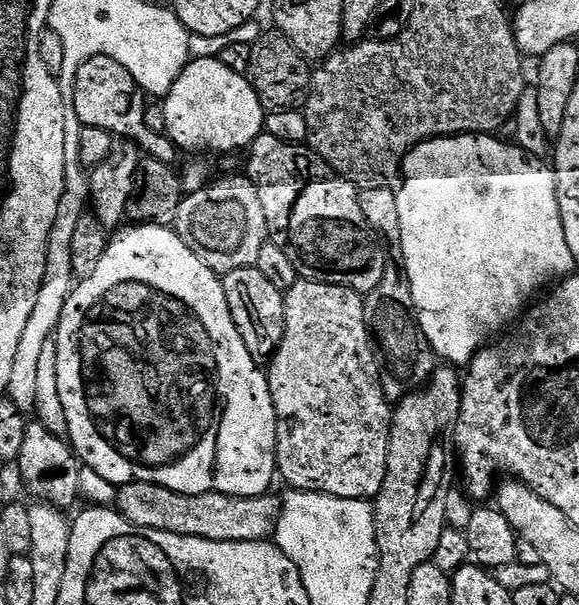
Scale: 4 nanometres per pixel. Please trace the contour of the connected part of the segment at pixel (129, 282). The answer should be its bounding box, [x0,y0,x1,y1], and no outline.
[56,224,278,498]

